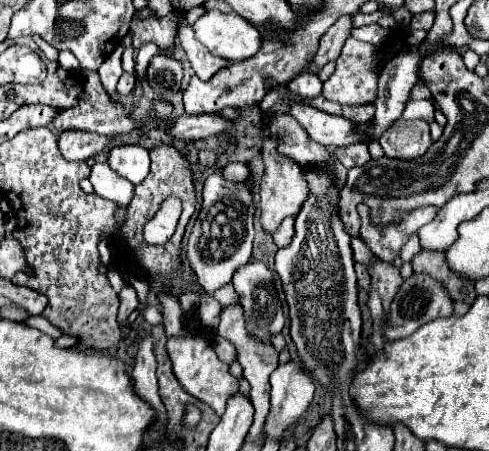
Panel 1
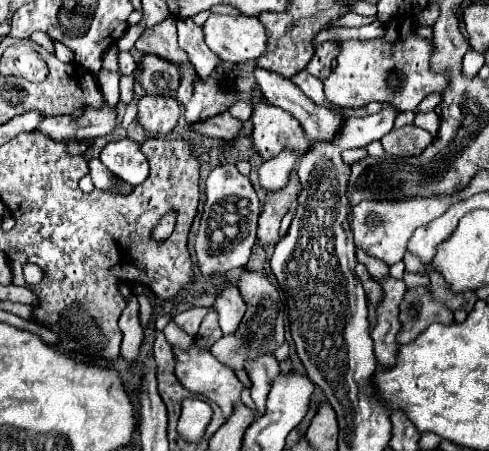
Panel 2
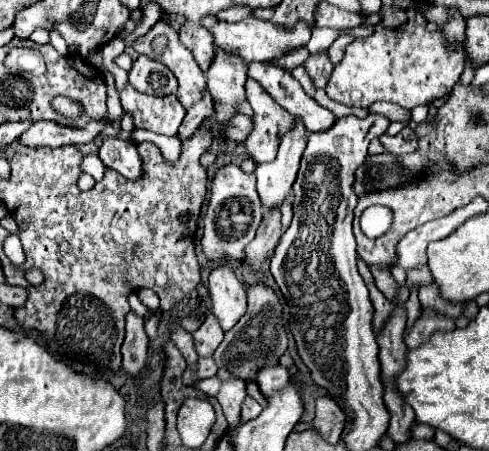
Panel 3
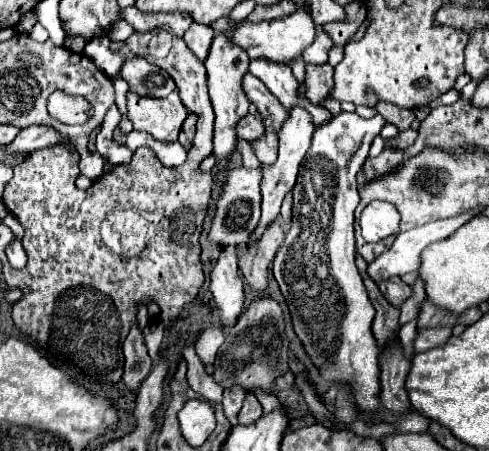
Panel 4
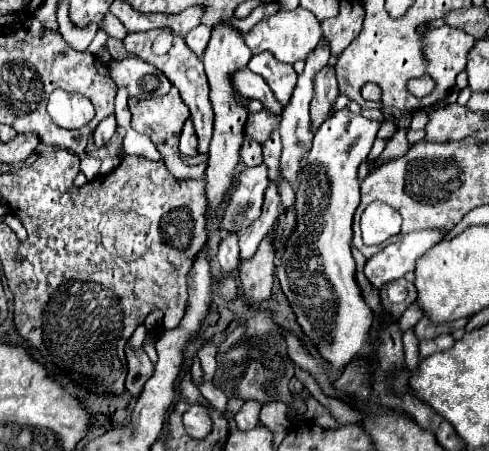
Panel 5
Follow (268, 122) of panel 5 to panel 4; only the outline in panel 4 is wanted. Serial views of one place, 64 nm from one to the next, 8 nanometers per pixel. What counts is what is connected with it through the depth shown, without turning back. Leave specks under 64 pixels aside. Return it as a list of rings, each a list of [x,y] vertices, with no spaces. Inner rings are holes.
[[[248,114],[244,116],[244,120],[240,120],[238,124],[238,138],[244,138],[244,140],[262,140],[264,138],[264,122],[260,120],[262,116],[260,114]]]

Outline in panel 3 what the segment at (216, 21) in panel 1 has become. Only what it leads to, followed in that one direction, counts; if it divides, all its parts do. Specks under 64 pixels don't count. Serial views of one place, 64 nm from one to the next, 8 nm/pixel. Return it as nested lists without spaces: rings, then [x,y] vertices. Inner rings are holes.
[[[248,16],[246,20],[228,24],[228,22],[218,22],[214,28],[210,28],[210,32],[214,34],[214,46],[224,48],[228,54],[238,54],[242,56],[246,62],[272,62],[274,58],[286,56],[302,46],[308,44],[312,28],[304,22],[298,20],[294,26],[278,26],[272,22],[264,22],[264,20],[256,20],[252,16]]]

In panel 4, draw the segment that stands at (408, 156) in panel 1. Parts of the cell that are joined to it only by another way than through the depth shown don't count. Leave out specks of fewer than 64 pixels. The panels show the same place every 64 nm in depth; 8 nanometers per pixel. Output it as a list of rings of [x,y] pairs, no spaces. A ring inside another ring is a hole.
[[[408,128],[408,130],[400,132],[396,138],[388,140],[388,144],[392,144],[392,146],[396,146],[396,148],[404,150],[404,148],[408,148],[408,146],[412,146],[412,144],[414,144],[416,136],[418,136],[418,132],[416,132],[416,130],[412,130],[412,128]]]

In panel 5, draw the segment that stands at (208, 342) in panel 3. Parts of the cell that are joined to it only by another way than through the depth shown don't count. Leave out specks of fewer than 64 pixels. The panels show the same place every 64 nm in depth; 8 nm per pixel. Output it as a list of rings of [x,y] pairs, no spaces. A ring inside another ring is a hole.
[[[206,344],[200,348],[198,352],[200,364],[202,364],[202,372],[206,380],[214,378],[214,370],[216,370],[216,346],[214,344]]]

